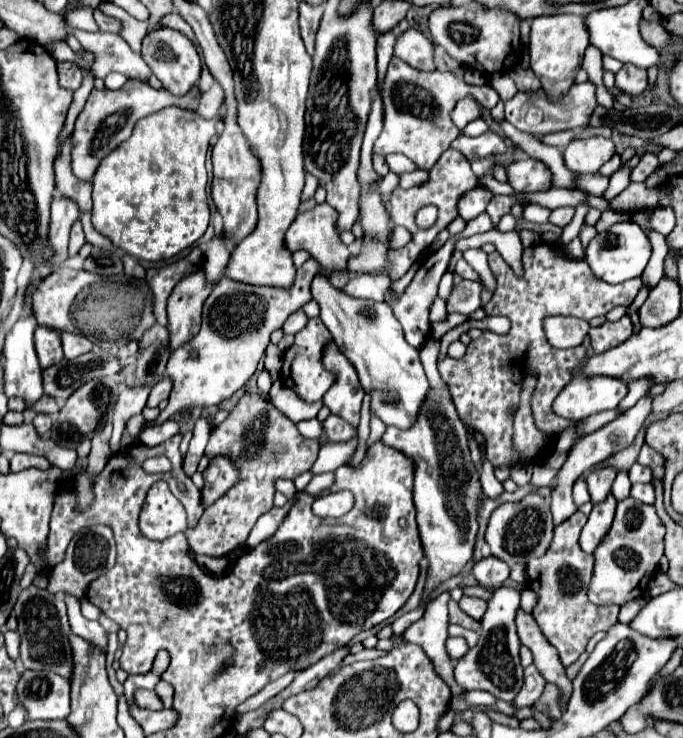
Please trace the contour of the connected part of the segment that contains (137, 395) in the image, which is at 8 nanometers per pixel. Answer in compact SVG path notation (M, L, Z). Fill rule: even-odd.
M148 385L134 387L134 389L124 389L120 393L120 397L116 401L116 407L114 407L114 413L112 413L112 425L114 425L112 439L110 439L112 453L120 451L120 439L122 439L124 427L126 427L126 423L132 415L142 413L142 409L146 405L146 399L148 399L148 393L150 393Z

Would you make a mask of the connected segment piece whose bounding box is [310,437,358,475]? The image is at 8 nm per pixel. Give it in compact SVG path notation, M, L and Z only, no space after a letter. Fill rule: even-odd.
M358 437L348 443L324 443L318 453L318 461L312 465L310 473L320 475L328 471L336 471L340 465L346 463L346 459L351 457L358 446Z

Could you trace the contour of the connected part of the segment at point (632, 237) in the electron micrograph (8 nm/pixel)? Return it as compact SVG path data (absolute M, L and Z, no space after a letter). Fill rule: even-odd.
M634 221L612 225L606 233L598 233L586 247L586 263L590 265L592 273L606 283L624 283L628 279L640 277L650 255L652 255L650 239L642 231L642 227Z

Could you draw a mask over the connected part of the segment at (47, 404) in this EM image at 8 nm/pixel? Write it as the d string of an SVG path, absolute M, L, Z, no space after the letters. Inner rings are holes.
M42 395L40 401L36 401L36 405L32 405L30 409L32 409L34 413L46 413L46 415L50 415L50 413L56 413L56 411L58 411L58 405L56 405L56 401L54 401L52 397Z

